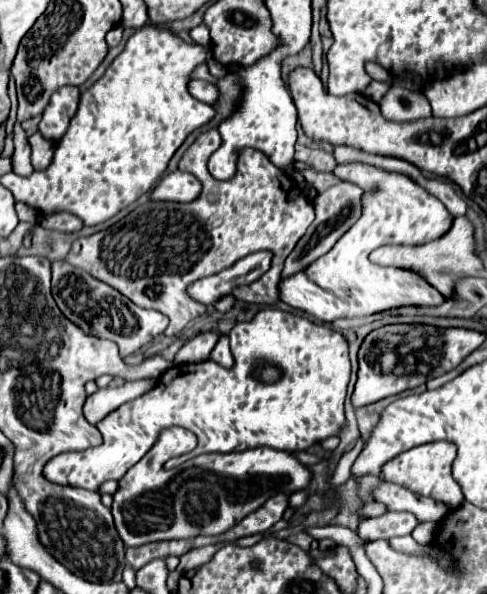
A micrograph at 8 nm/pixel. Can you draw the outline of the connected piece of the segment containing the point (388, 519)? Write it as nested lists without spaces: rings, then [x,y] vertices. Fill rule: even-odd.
[[[386,512],[378,518],[366,518],[358,526],[358,536],[368,540],[390,540],[394,536],[406,536],[412,534],[412,530],[418,526],[418,518],[410,512]]]

